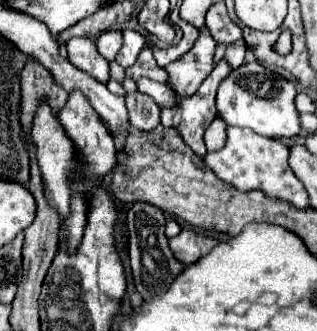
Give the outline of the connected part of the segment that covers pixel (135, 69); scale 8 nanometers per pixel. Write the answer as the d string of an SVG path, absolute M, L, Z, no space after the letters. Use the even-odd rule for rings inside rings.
M145 46L145 48L141 50L137 62L135 62L131 68L127 68L125 74L127 74L129 78L133 78L133 80L137 80L137 78L141 78L141 76L147 76L147 78L151 78L151 80L155 80L155 82L163 82L163 84L169 82L167 70L161 68L161 66L157 66L157 60L155 60L155 56L153 56L153 50L149 50L149 46Z

